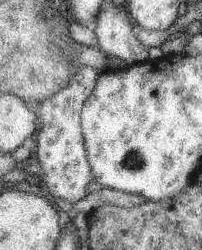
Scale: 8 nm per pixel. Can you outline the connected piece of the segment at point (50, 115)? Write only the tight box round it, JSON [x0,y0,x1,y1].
[36,65,99,206]

